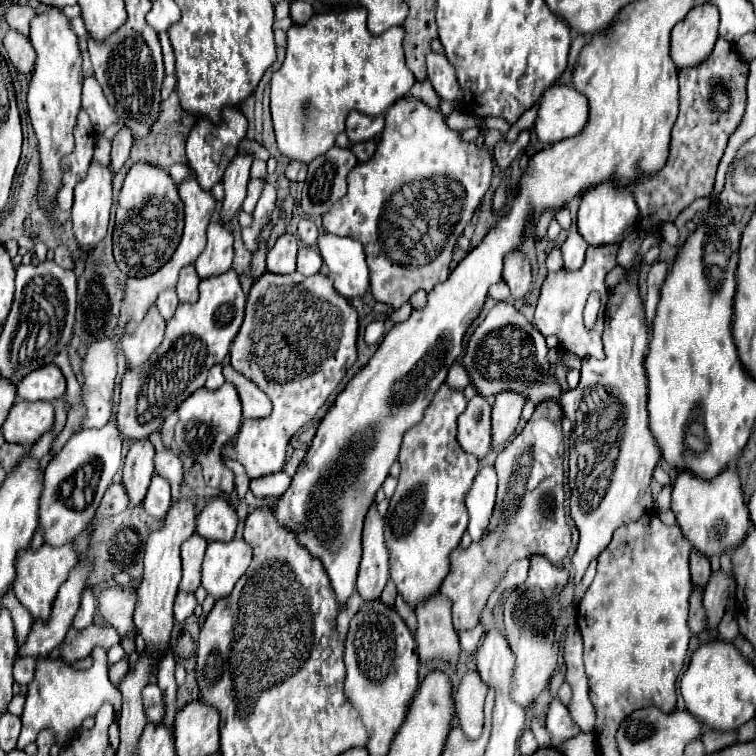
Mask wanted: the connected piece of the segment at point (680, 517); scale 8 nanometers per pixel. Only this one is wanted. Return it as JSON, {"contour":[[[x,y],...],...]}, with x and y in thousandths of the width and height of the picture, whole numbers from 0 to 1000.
{"contour":[[[960,619],[942,635],[926,635],[926,630],[910,622],[899,622],[889,646],[889,677],[905,712],[931,735],[944,735],[952,733],[952,728],[974,725],[984,714],[992,696],[989,672],[981,659],[979,630],[974,619]]]}

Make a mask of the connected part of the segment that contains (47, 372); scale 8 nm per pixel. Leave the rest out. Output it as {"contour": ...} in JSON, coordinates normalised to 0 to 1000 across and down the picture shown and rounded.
{"contour":[[[61,481],[50,487],[24,508],[24,524],[37,532],[48,532],[48,529],[69,532],[74,526],[82,526],[85,516],[87,516],[87,503],[79,487],[71,481]]]}

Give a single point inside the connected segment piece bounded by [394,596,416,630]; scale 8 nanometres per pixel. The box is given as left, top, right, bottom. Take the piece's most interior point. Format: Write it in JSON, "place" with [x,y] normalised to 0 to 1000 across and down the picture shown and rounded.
{"place":[537,811]}

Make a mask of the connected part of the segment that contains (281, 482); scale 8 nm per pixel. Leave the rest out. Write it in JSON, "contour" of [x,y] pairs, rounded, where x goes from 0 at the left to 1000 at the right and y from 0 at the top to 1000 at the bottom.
{"contour":[[[365,624],[365,627],[357,627],[357,630],[331,638],[331,648],[341,659],[344,656],[370,659],[381,646],[384,646],[384,630],[378,630],[378,624]]]}

